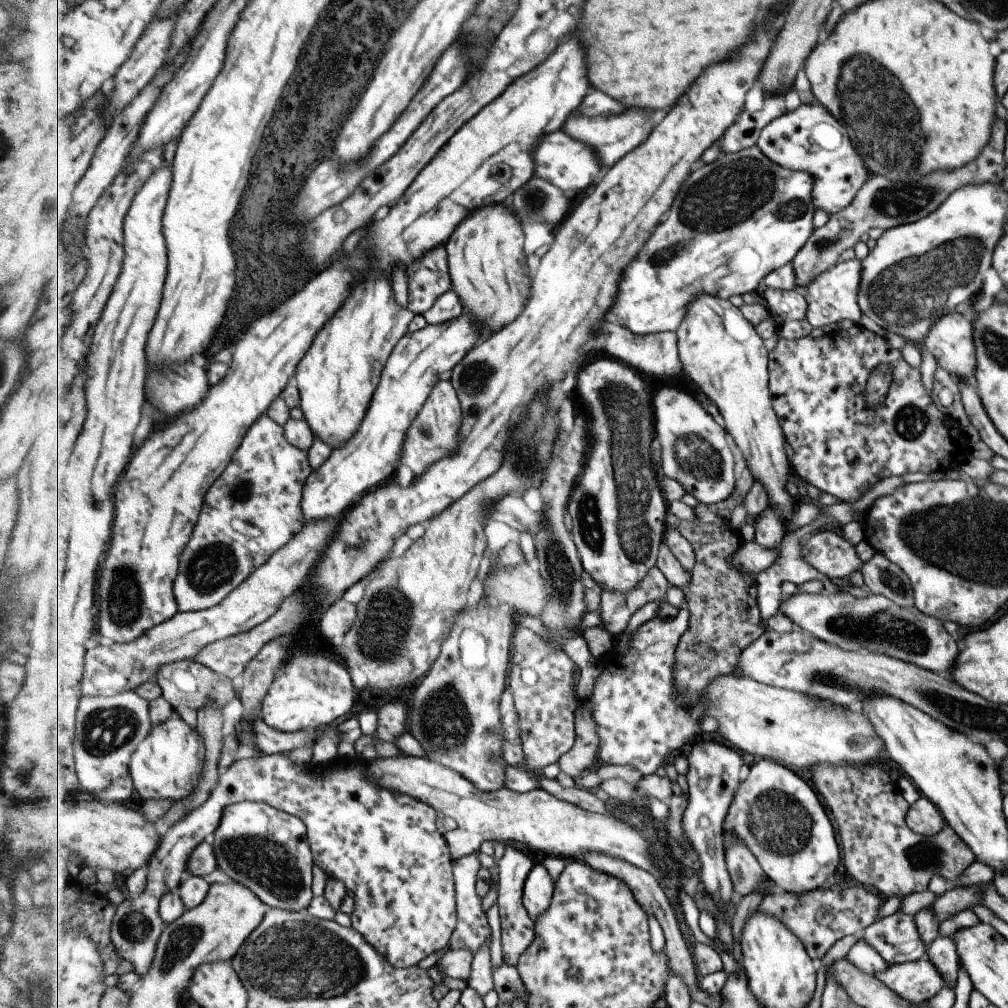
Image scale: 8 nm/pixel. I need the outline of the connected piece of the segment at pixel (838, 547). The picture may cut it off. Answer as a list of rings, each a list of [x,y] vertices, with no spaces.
[[[815,531],[811,537],[803,540],[801,544],[801,554],[803,554],[803,558],[805,558],[817,572],[831,580],[833,580],[833,578],[845,578],[845,576],[849,576],[851,572],[855,572],[855,570],[861,568],[861,560],[857,558],[853,546],[851,546],[847,540],[843,540],[841,536],[833,534],[833,532]]]

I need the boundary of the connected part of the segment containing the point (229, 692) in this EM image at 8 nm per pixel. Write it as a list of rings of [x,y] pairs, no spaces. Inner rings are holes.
[[[181,660],[181,662],[165,664],[157,672],[155,681],[161,686],[162,696],[174,708],[177,708],[179,704],[185,704],[185,706],[199,711],[201,708],[207,706],[207,704],[211,704],[211,702],[217,702],[221,708],[225,708],[229,702],[233,702],[233,700],[239,697],[239,694],[235,693],[235,688],[233,688],[233,684],[231,684],[228,678],[223,678],[197,661]]]

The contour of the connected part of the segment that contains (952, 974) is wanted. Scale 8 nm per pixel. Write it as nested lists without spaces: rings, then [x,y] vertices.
[[[935,936],[933,941],[926,947],[926,956],[943,978],[945,987],[954,990],[957,978],[957,950],[951,940],[951,936]]]

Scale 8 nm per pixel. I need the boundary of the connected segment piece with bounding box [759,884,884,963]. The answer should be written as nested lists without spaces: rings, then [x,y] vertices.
[[[833,884],[827,888],[815,888],[811,892],[784,892],[776,889],[764,897],[759,909],[765,914],[775,914],[781,918],[781,922],[787,924],[787,928],[791,928],[791,932],[795,932],[805,944],[813,961],[819,963],[824,960],[833,942],[849,935],[860,937],[866,927],[881,920],[877,910],[883,906],[883,901],[875,891],[863,884],[848,888]]]

